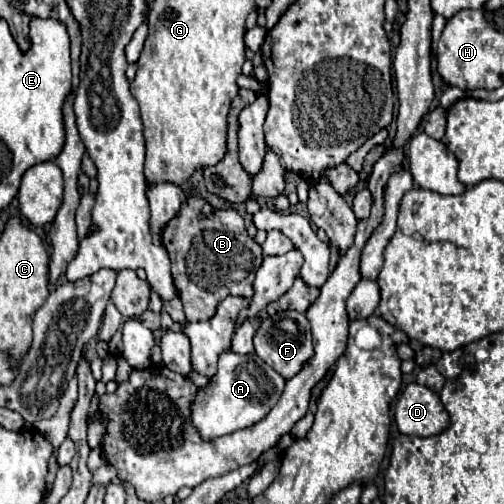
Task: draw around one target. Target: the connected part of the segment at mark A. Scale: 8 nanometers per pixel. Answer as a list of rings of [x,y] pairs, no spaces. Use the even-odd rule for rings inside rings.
[[[224,351],[218,359],[218,371],[210,377],[210,383],[192,397],[190,417],[204,441],[214,441],[222,435],[246,429],[262,421],[270,409],[278,403],[284,391],[284,379],[268,367],[258,355],[238,355]]]

